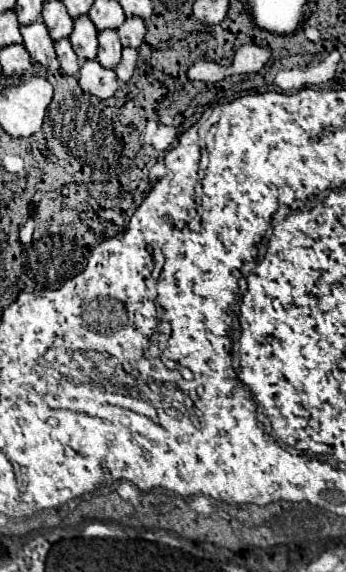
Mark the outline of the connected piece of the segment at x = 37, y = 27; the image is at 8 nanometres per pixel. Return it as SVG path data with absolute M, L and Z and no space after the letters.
M43 21L21 27L21 35L23 35L23 45L35 63L43 65L47 71L59 69L59 61L57 61L57 55L53 49L53 41L51 41L49 31L45 29Z

